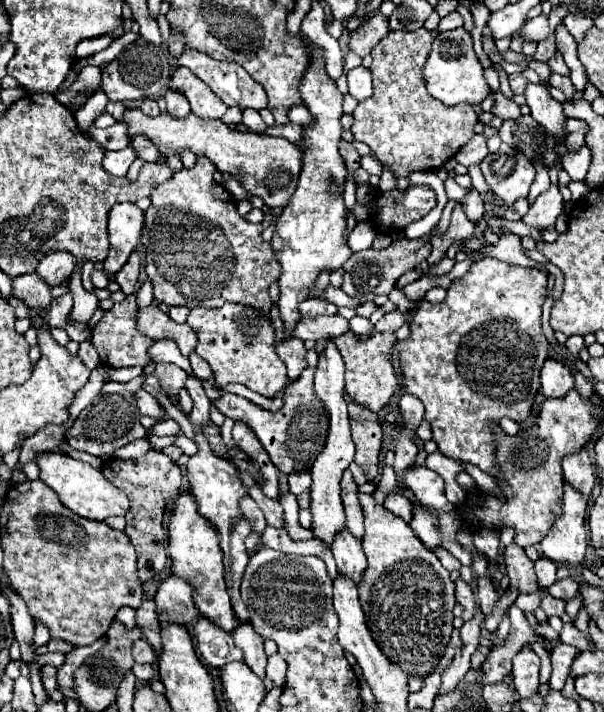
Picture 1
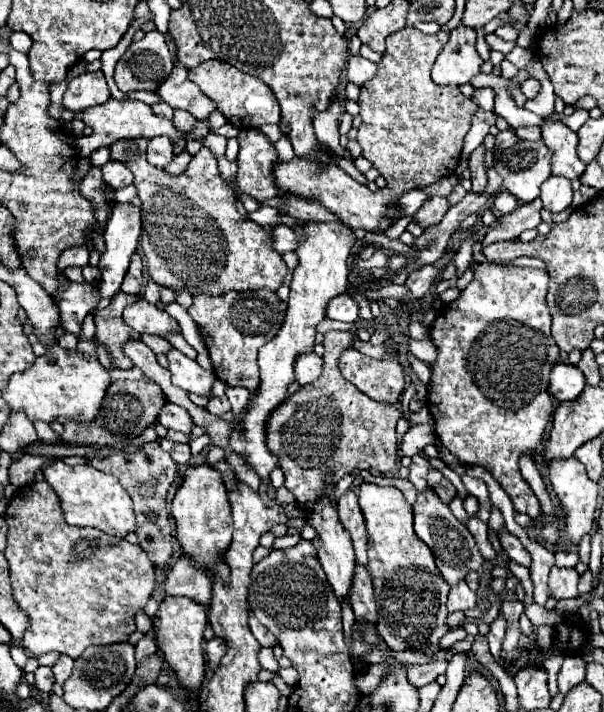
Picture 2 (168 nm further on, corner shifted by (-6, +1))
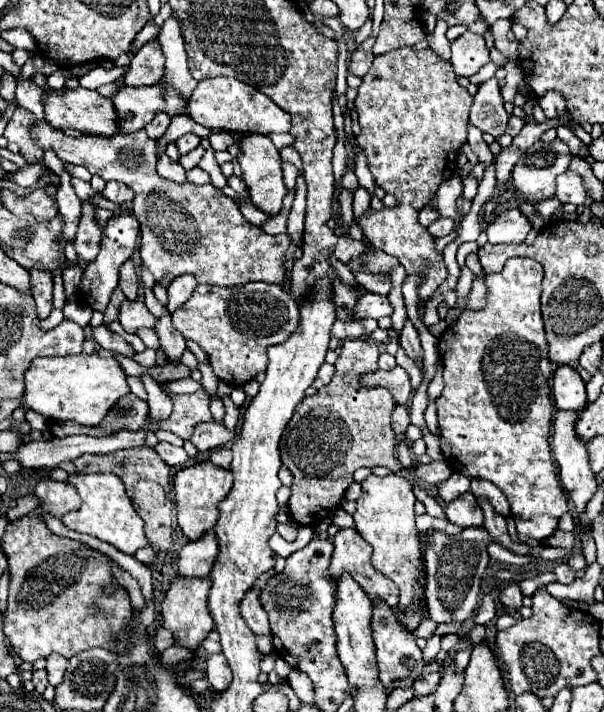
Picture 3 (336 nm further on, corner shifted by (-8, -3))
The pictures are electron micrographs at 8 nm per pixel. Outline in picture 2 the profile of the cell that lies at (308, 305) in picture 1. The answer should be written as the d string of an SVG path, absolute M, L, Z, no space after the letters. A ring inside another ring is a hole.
M340 294L328 304L328 318L340 322L356 322L358 320L358 304L350 294Z

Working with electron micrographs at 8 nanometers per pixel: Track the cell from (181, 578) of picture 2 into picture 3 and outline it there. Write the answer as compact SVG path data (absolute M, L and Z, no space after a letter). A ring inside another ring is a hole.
M208 530L206 538L188 542L178 558L178 576L182 578L206 578L216 560L216 534Z

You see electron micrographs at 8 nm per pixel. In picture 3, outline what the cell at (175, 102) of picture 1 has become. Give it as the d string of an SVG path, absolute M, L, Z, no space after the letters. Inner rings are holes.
M184 134L182 138L176 140L176 146L180 150L180 154L188 154L190 150L194 150L200 144L200 138L196 134Z

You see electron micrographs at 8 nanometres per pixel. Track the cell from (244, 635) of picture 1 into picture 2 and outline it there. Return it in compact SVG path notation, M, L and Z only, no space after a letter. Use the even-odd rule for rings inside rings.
M248 610L248 612L250 612L250 632L252 632L254 638L260 642L260 646L262 646L262 648L276 646L276 638L274 638L274 634L272 634L266 626L262 626L262 624L256 620L256 616L254 616L252 610Z

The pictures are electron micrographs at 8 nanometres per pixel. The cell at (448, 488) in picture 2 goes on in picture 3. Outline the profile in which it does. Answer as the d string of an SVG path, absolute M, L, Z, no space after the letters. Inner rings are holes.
M471 492L460 494L456 500L444 504L444 512L452 524L458 524L462 528L468 526L482 526L484 516L478 506L478 500L472 496Z

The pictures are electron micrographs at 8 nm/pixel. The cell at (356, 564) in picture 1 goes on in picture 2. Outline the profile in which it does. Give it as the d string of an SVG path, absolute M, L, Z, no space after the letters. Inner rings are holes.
M356 566L350 602L356 622L370 622L370 628L376 628L374 622L378 622L378 612L374 602L374 586L372 586L372 576L364 566Z

